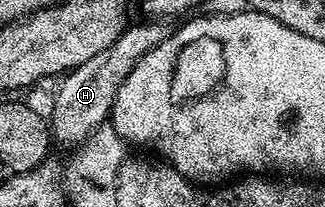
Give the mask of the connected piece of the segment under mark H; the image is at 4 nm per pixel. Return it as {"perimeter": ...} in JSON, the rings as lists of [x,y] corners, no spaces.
{"perimeter":[[[132,22],[120,33],[117,41],[109,45],[109,49],[93,53],[89,61],[72,67],[58,80],[59,92],[55,95],[55,104],[51,107],[51,115],[49,114],[49,126],[56,144],[64,143],[68,149],[74,149],[85,142],[97,128],[104,126],[105,120],[110,116],[111,107],[115,104],[117,89],[121,89],[125,77],[129,77],[133,65],[137,65],[137,61],[141,61],[145,53],[157,49],[161,41],[171,36],[173,27],[172,24],[167,24],[170,22],[143,22],[147,23]]]}

